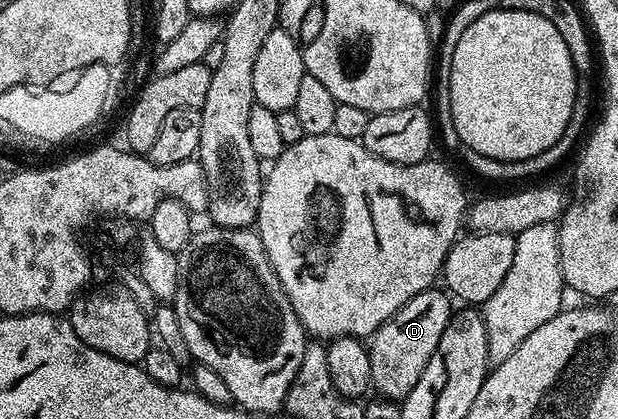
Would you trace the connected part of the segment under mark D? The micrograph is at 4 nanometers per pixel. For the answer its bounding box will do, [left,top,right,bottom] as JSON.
[368,287,452,403]

